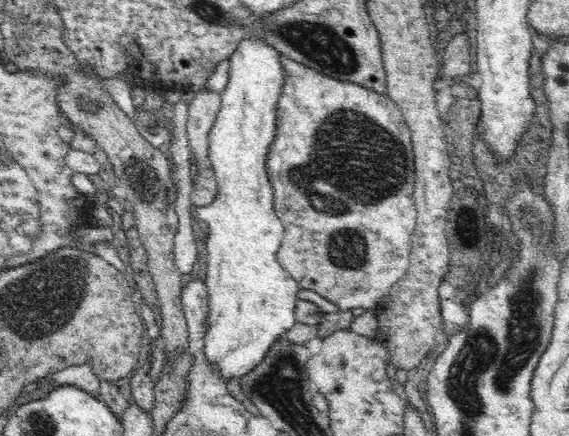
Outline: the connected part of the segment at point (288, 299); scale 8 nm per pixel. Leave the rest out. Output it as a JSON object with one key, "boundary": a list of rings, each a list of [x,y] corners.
{"boundary":[[[251,38],[240,41],[230,60],[231,71],[228,84],[222,90],[220,110],[212,128],[208,148],[210,168],[214,168],[217,182],[217,195],[212,203],[200,210],[200,220],[208,222],[208,284],[207,315],[205,324],[210,325],[206,336],[206,357],[220,367],[227,379],[234,376],[244,378],[254,370],[268,354],[276,339],[296,326],[296,306],[300,302],[298,294],[303,290],[289,276],[288,271],[276,258],[277,250],[283,241],[284,223],[276,212],[274,185],[268,175],[268,154],[276,143],[278,125],[278,102],[282,88],[286,84],[284,54],[268,41]]]}

